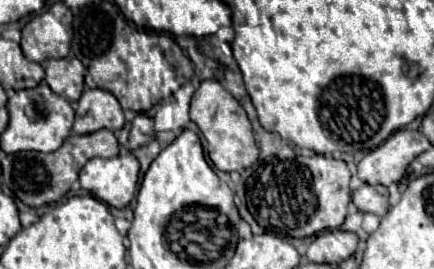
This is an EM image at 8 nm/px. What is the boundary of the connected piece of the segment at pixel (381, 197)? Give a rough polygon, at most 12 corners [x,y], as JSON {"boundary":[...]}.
{"boundary":[[362,184],[352,202],[360,212],[384,216],[388,190]]}

